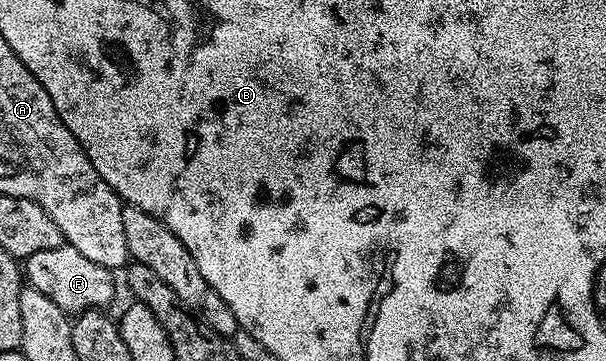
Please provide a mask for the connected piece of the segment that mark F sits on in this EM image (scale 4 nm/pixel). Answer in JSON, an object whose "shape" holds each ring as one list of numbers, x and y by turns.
{"shape":[[67,243,53,247,51,251,37,251,30,255,23,262,22,273,31,288,42,291,46,299,58,303,58,307,69,315,79,315,87,309,103,310,116,293,116,285,112,282,113,270,86,259,78,247]]}

